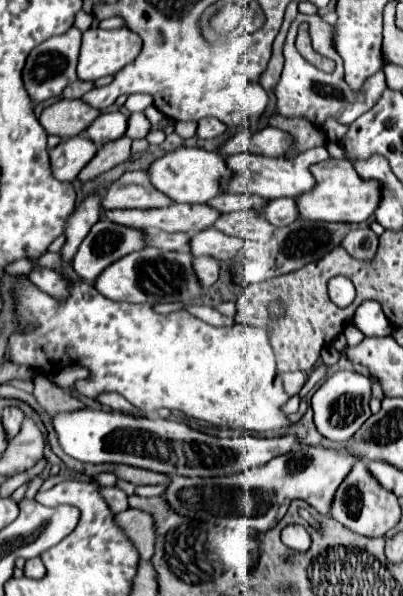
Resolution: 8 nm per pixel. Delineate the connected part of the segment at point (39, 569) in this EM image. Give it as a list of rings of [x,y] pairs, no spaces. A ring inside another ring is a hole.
[[[36,558],[36,560],[26,560],[26,566],[24,566],[24,576],[28,576],[28,578],[42,578],[46,574],[46,568],[44,568],[44,564]]]

